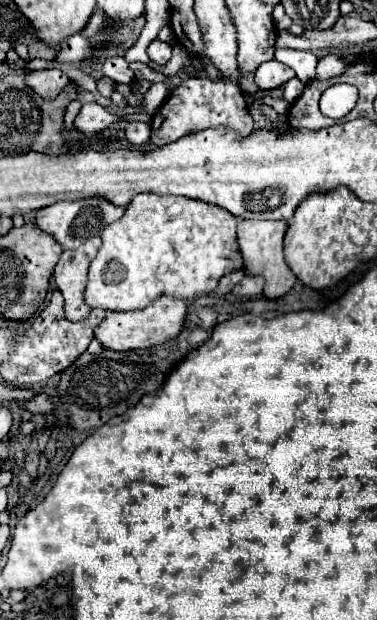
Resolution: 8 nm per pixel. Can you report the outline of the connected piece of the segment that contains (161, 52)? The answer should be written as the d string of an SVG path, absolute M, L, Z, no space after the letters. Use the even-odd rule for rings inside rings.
M155 39L149 47L147 47L147 53L149 53L149 59L159 63L159 65L167 65L167 61L171 59L171 45Z

